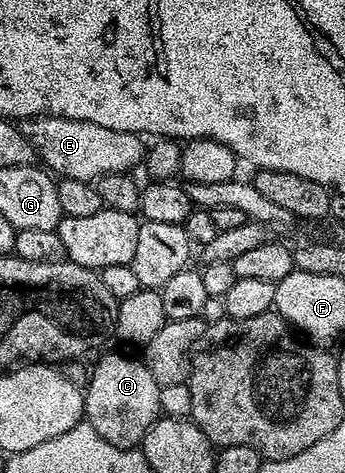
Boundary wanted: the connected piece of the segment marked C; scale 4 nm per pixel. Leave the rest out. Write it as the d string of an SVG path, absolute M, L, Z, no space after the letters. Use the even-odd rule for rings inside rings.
M105 354L97 362L93 375L89 378L89 387L84 387L85 417L107 444L115 444L115 448L131 450L140 447L157 419L162 417L159 404L161 387L151 376L140 357L132 358L129 354Z

